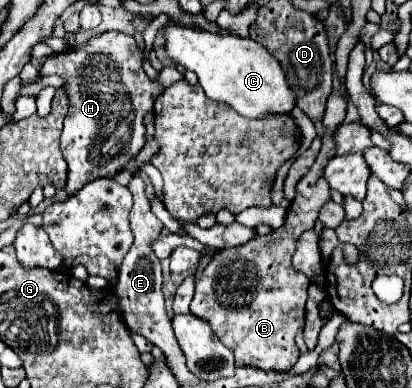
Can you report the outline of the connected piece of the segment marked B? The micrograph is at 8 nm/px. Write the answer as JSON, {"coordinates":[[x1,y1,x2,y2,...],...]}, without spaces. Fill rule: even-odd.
{"coordinates":[[332,91,326,103,324,113,324,137,322,137,322,149,316,157,314,167,298,181,296,185,296,197,288,207,286,221,280,229,274,229,268,237,256,237,240,247,224,249,214,255,214,259,208,263,206,271,196,279,196,293,190,303,192,315,208,321,216,335,224,341,226,347,234,351,236,367,258,367,264,371,286,371,298,361,298,347,296,347,296,335,304,331,304,303,306,303,306,289,310,285,310,279,302,273,290,267,284,261,292,261,292,255,296,251,296,243,304,231,314,229,314,223,320,215,320,209,324,203,330,201,330,187,322,177,324,163,336,155,334,143,332,143,332,131,340,127,346,115,346,99,340,91],[226,261,246,261,242,267,238,267,234,273,226,279]]}

